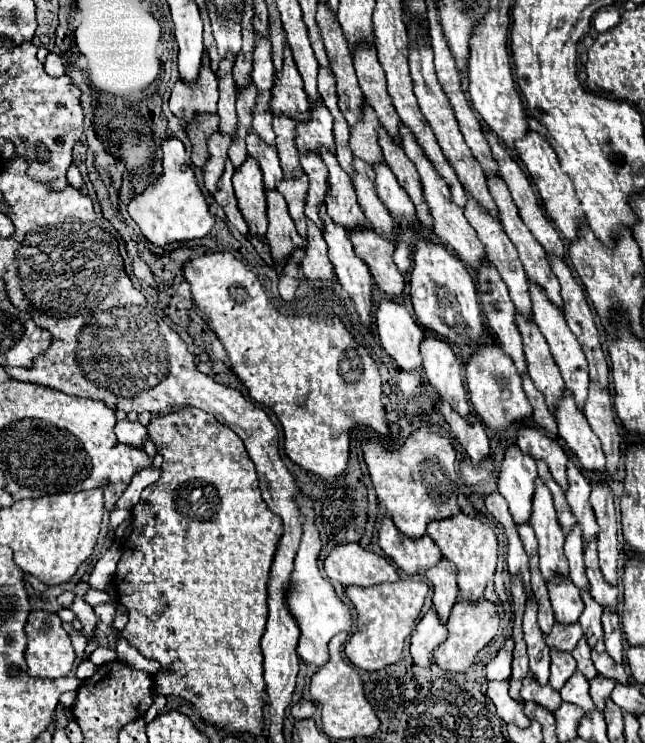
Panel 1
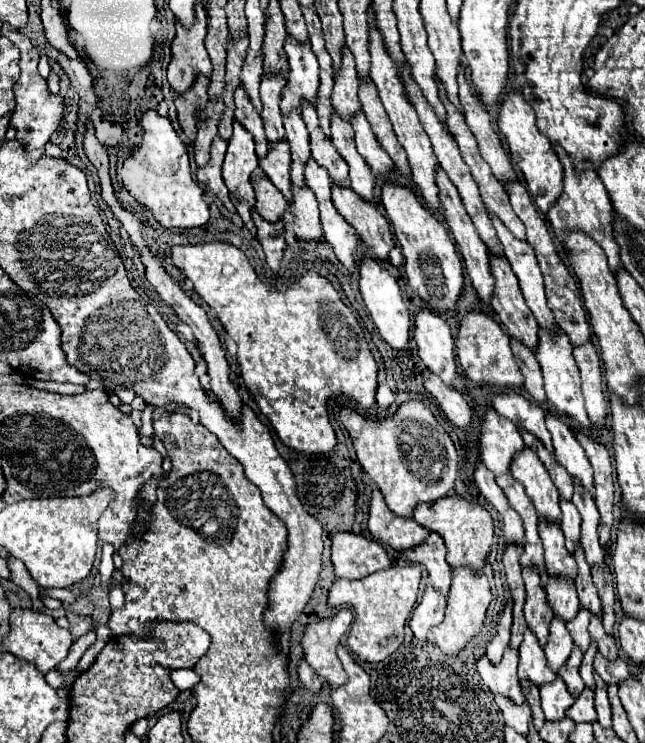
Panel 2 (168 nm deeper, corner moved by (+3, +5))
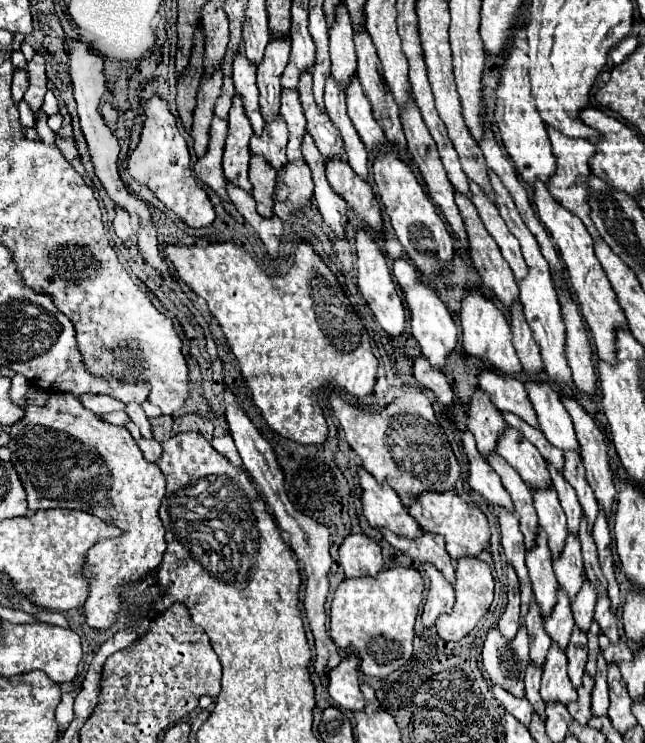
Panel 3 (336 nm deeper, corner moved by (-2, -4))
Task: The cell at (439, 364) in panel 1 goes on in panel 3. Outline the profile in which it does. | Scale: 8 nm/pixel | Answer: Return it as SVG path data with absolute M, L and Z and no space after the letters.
M396 259L392 269L394 269L394 277L396 277L398 285L404 291L404 299L406 299L410 315L412 315L412 319L410 319L410 323L412 323L412 335L420 343L422 353L430 361L430 365L436 367L436 369L442 369L446 365L446 357L454 351L456 339L458 339L458 329L456 329L456 325L452 321L452 315L448 313L446 305L440 301L440 297L436 295L436 291L420 281L420 273L412 265L412 261Z

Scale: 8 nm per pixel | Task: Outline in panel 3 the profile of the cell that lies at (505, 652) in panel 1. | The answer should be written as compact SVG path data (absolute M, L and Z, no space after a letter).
M508 565L508 605L504 615L500 617L500 631L508 641L512 641L518 629L520 629L520 589L516 571Z

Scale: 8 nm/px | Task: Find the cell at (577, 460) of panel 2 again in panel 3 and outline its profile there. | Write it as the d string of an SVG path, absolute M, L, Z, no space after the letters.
M528 379L524 383L528 399L536 411L538 417L538 425L542 429L542 433L546 435L546 439L556 445L558 449L566 451L578 451L578 441L576 441L576 433L574 433L574 425L572 419L568 415L568 411L564 409L558 391L546 381L546 379Z

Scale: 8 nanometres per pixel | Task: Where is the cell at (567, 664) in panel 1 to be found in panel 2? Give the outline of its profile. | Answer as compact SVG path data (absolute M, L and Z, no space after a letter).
M553 618L549 632L551 634L549 634L549 640L543 650L545 650L547 666L553 672L557 672L567 662L567 656L571 654L571 648L573 648L573 640L571 640L565 624L559 618Z

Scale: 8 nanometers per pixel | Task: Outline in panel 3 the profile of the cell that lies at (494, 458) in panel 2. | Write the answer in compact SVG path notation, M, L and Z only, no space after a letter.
M476 389L474 395L470 397L470 405L468 405L468 413L466 413L466 423L468 429L474 433L476 437L476 445L478 451L486 457L488 453L496 451L496 439L502 435L502 431L506 429L506 421L500 415L500 411L492 405L488 393L484 393L484 389Z

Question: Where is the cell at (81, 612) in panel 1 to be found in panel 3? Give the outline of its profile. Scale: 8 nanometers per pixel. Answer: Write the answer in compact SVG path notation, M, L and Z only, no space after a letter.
M74 679L72 685L76 687L76 691L72 691L72 693L64 693L64 695L62 695L62 701L60 701L58 709L56 709L56 719L58 719L58 723L60 723L62 727L68 727L70 721L72 721L72 717L74 717L74 697L76 697L78 691L80 691L80 683L78 683L78 679Z

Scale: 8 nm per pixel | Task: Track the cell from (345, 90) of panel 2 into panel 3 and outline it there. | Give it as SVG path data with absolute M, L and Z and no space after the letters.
M344 1L336 7L334 25L330 27L330 59L332 59L332 75L334 79L346 87L350 77L356 73L356 51L354 51L354 29L352 19L348 17L348 9Z

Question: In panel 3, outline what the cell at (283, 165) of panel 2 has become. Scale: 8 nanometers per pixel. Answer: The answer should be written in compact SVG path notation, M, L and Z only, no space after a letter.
M282 117L276 121L266 121L262 135L252 135L250 151L256 155L264 155L268 163L280 171L286 161L286 143L288 143L288 129Z

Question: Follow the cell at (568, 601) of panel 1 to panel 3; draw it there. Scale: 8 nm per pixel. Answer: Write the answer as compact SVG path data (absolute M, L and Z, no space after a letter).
M534 489L532 493L534 507L540 519L540 527L548 533L548 545L552 555L560 555L568 527L566 527L566 517L564 511L560 509L560 501L556 497L556 489Z

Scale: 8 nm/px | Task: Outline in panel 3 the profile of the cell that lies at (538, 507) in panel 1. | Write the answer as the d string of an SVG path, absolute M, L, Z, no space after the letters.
M508 425L504 437L500 437L496 451L520 473L524 483L532 489L550 487L550 473L540 451L516 429Z

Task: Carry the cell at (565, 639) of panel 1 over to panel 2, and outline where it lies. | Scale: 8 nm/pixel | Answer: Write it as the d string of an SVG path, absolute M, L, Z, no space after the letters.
M549 578L547 582L547 604L555 616L559 616L563 622L571 622L579 612L579 600L575 592L575 584L571 580L563 578Z

